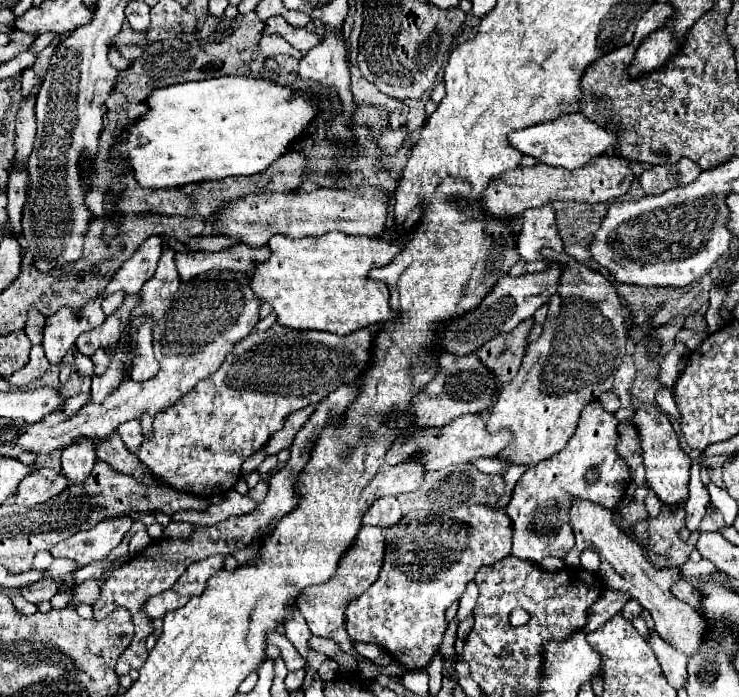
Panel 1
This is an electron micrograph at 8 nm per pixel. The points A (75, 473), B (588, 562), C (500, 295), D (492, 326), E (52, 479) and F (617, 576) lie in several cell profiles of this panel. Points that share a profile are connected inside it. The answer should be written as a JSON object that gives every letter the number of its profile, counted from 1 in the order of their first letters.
{"A":1,"B":2,"C":3,"D":3,"E":4,"F":5}

